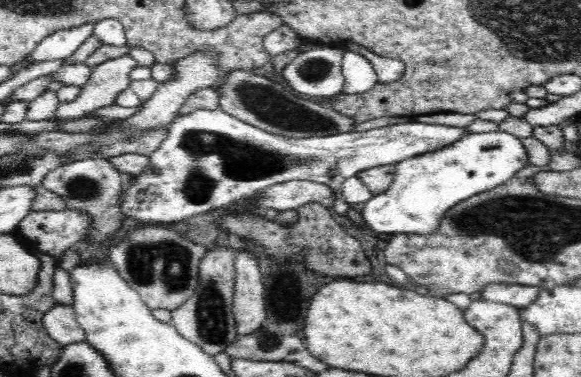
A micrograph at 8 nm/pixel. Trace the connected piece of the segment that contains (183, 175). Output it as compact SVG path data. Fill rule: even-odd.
M199 108L191 114L176 114L168 128L167 140L162 142L160 149L149 157L148 169L131 182L120 204L124 217L133 218L136 222L142 222L142 225L168 225L172 222L181 222L236 200L248 200L273 184L289 180L311 180L330 186L334 191L335 211L339 215L347 216L349 204L341 195L341 188L346 179L370 168L396 166L420 154L436 152L435 150L452 145L469 134L463 128L454 128L454 126L409 121L406 124L394 124L394 126L374 128L366 132L351 131L326 137L294 139L265 132L228 115L219 108Z

